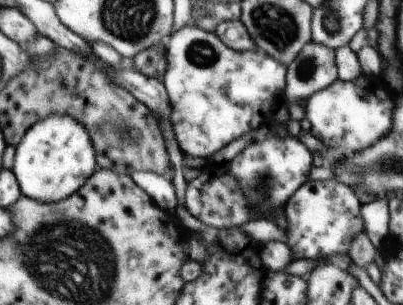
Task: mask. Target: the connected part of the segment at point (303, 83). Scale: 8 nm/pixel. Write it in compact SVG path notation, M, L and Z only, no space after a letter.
M309 41L287 66L284 93L289 101L290 118L297 121L305 118L309 97L337 80L336 50Z

